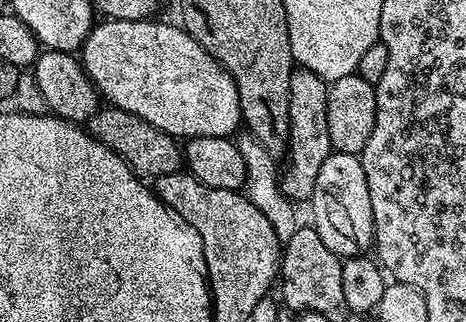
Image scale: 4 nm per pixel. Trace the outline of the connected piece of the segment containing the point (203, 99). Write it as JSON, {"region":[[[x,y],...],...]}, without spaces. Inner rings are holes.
{"region":[[[103,19],[92,28],[91,34],[83,41],[81,50],[81,60],[83,62],[83,70],[91,76],[91,81],[98,89],[100,96],[104,102],[110,103],[114,108],[124,109],[133,115],[137,115],[141,119],[145,119],[149,123],[153,123],[153,127],[157,127],[161,131],[165,131],[169,136],[176,139],[190,139],[193,137],[231,137],[235,132],[234,129],[241,125],[239,115],[239,96],[237,95],[237,87],[233,83],[233,79],[229,75],[229,71],[225,71],[225,67],[213,55],[209,55],[209,51],[205,51],[205,47],[201,47],[201,43],[197,43],[197,39],[193,39],[187,30],[178,24],[166,25],[160,19],[144,19],[142,21],[112,21]]]}

